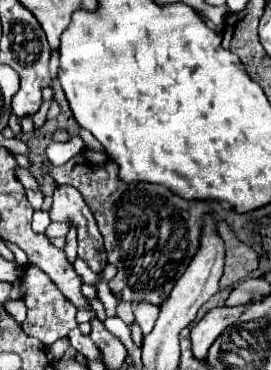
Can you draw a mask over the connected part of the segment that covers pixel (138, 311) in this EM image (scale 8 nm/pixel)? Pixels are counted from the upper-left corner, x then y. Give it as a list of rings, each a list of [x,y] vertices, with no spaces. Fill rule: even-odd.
[[[139,302],[135,306],[135,320],[141,326],[143,334],[149,334],[153,328],[153,322],[157,320],[157,306],[153,306],[149,302]]]

